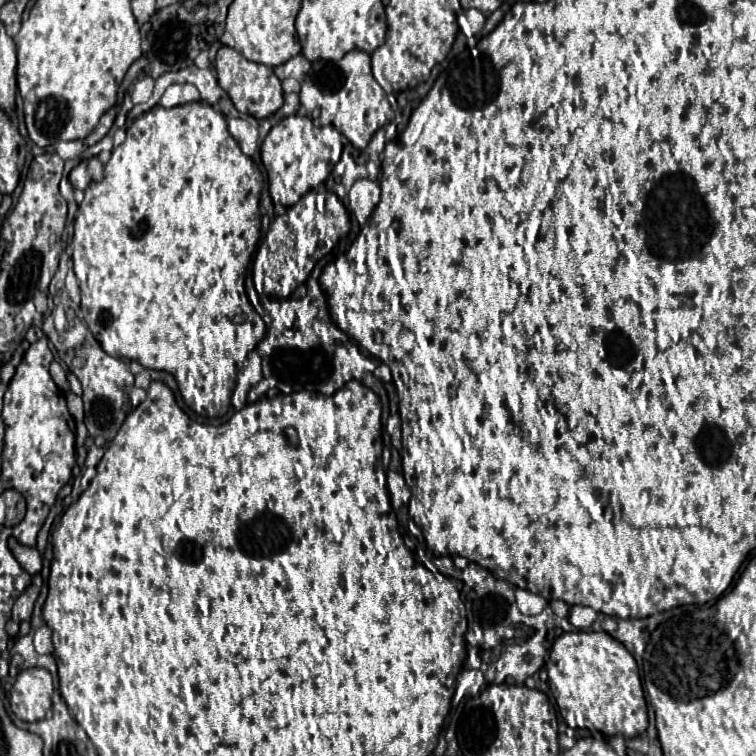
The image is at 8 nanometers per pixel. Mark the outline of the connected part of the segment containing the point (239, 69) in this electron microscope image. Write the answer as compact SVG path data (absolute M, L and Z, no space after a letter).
M223 45L217 51L215 71L217 71L217 81L219 81L221 89L227 91L227 95L231 97L231 101L239 113L247 113L257 119L263 119L263 117L273 115L283 105L281 81L277 79L277 75L273 73L271 67L253 63L253 61L245 59L243 55L239 55L235 49Z

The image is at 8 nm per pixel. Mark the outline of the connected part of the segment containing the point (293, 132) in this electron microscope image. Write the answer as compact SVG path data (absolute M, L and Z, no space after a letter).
M289 115L277 123L260 146L260 156L269 183L269 193L275 205L295 205L307 191L315 189L329 177L343 151L343 136L334 126L313 127L305 115Z

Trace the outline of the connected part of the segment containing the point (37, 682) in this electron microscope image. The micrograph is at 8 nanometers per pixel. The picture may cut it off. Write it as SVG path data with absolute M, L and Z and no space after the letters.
M25 669L9 693L11 711L21 721L39 721L51 707L53 679L47 669Z

